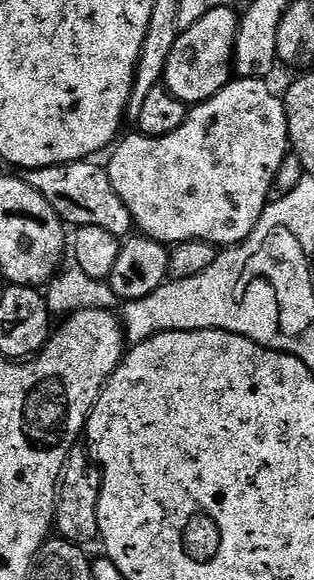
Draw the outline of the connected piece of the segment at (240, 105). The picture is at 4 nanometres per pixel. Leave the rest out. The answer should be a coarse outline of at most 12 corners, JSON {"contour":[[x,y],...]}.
{"contour":[[236,78],[106,162],[143,237],[248,239],[290,154],[281,95]]}

